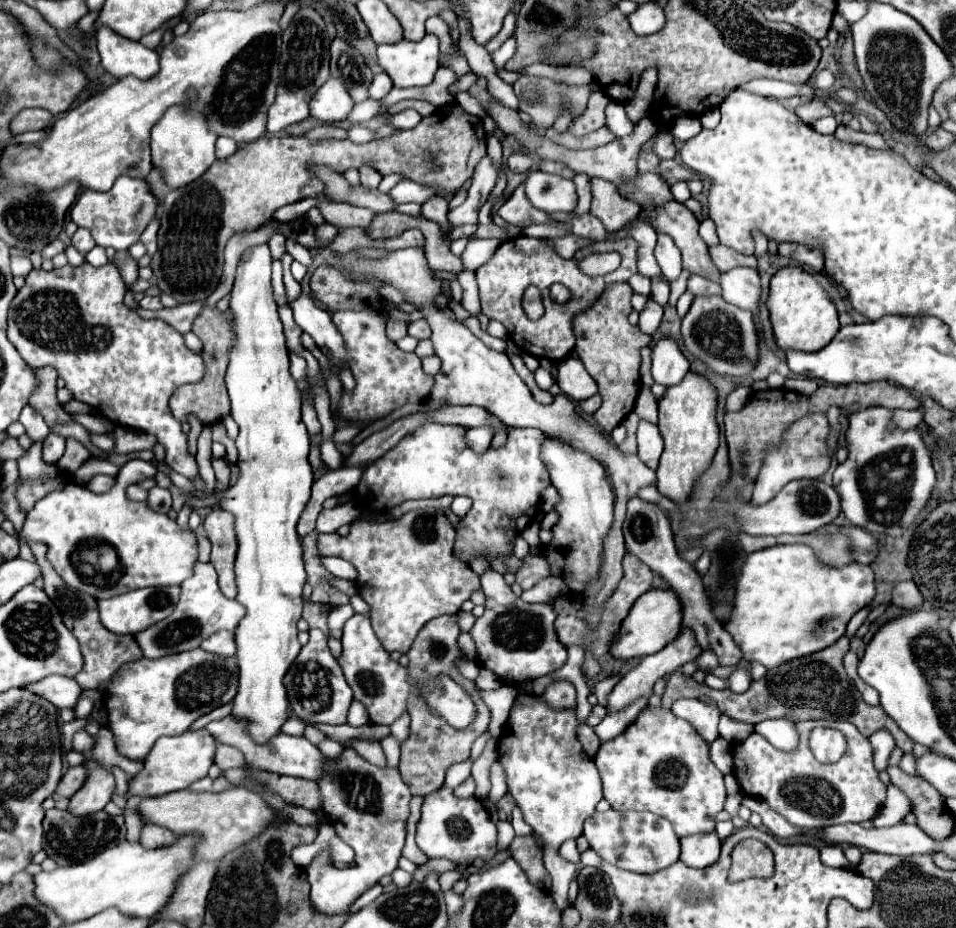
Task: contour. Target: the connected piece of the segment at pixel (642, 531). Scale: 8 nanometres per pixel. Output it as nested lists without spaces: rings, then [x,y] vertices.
[[[639,496],[631,498],[627,504],[627,518],[623,522],[623,534],[625,534],[625,548],[629,554],[637,556],[641,562],[645,562],[655,574],[659,574],[667,588],[671,588],[681,606],[683,606],[683,626],[691,628],[695,632],[695,638],[699,642],[699,646],[703,650],[713,650],[719,656],[719,664],[721,666],[735,666],[741,660],[741,652],[735,646],[731,634],[723,628],[723,624],[713,616],[709,598],[705,594],[705,586],[703,586],[703,576],[697,574],[695,566],[685,562],[683,558],[679,558],[675,542],[673,542],[673,534],[669,524],[665,524],[661,528],[661,524],[657,524],[657,506],[651,502],[641,500]]]

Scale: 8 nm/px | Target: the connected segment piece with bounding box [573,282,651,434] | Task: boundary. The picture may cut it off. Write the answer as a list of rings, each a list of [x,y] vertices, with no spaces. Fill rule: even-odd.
[[[609,284],[603,294],[593,302],[591,308],[585,308],[573,318],[573,332],[575,332],[575,352],[583,362],[585,370],[599,386],[599,394],[603,396],[601,408],[593,414],[595,422],[611,434],[611,430],[621,424],[621,420],[633,410],[637,392],[641,388],[639,382],[639,364],[641,346],[651,344],[651,336],[643,334],[639,326],[631,326],[627,316],[631,312],[631,286],[629,284]]]

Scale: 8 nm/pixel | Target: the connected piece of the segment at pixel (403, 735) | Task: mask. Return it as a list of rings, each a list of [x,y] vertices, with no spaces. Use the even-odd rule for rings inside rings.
[[[403,714],[391,724],[391,736],[395,736],[397,742],[405,742],[409,738],[409,714]]]

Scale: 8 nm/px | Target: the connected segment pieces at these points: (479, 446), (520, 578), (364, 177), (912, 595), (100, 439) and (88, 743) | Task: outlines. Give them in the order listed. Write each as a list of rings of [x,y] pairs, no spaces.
[[[473,428],[465,432],[465,442],[471,450],[475,450],[477,454],[485,454],[489,450],[493,432],[489,428]]]
[[[527,554],[523,560],[521,560],[521,568],[515,572],[515,580],[517,584],[523,588],[523,590],[529,590],[535,582],[539,582],[541,578],[547,578],[549,576],[549,566],[545,562],[543,556],[533,556],[533,554]]]
[[[362,166],[359,169],[361,184],[369,188],[377,188],[382,180],[382,176],[370,166]]]
[[[897,582],[893,588],[891,602],[895,606],[911,610],[911,608],[917,608],[921,604],[921,594],[913,582]]]
[[[91,434],[91,442],[105,452],[111,452],[115,448],[115,438],[111,434]]]
[[[77,732],[75,738],[73,738],[73,750],[77,750],[77,752],[89,752],[93,748],[93,742],[95,742],[95,738],[89,736],[87,732]]]

